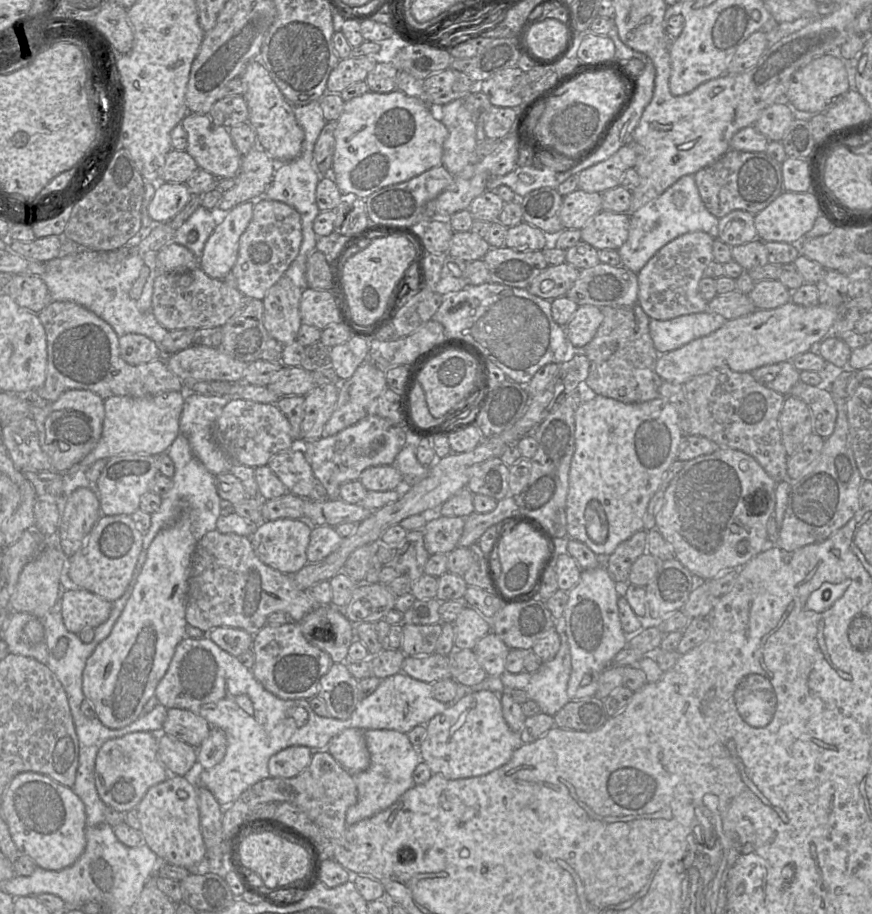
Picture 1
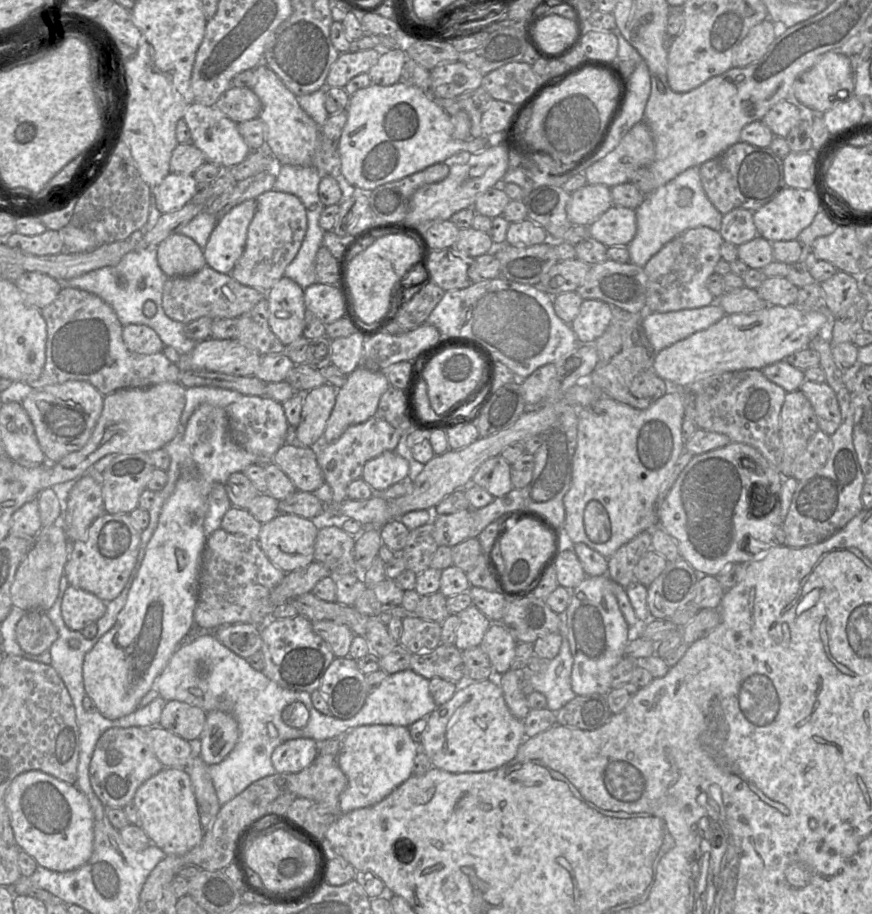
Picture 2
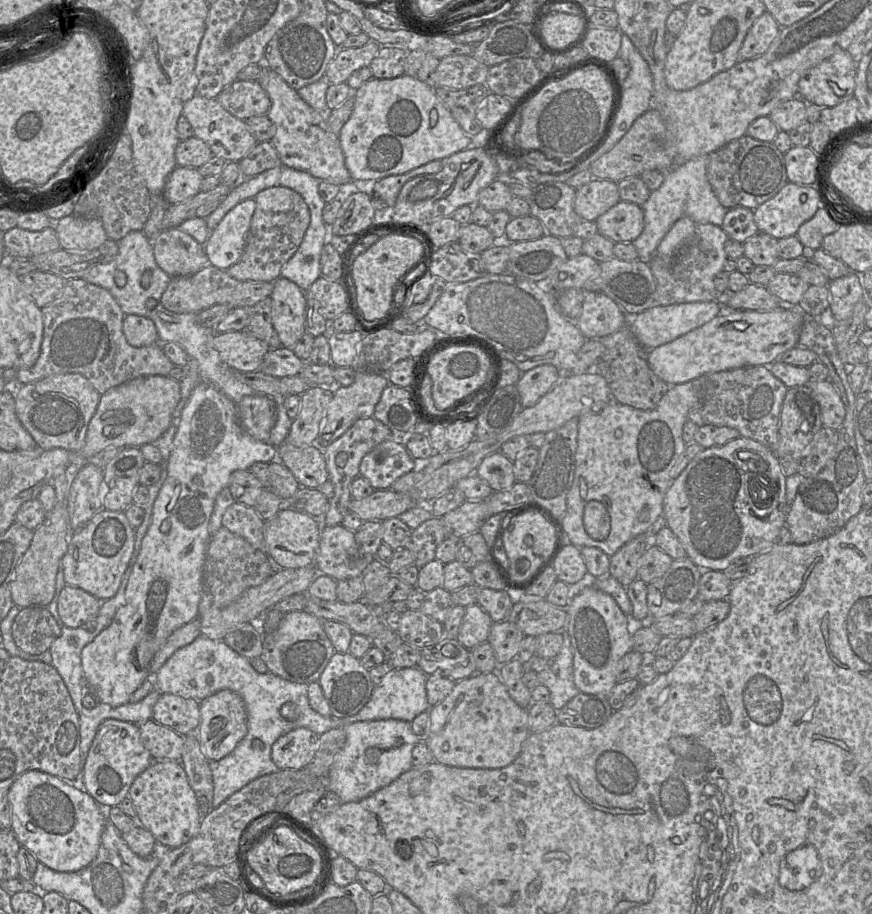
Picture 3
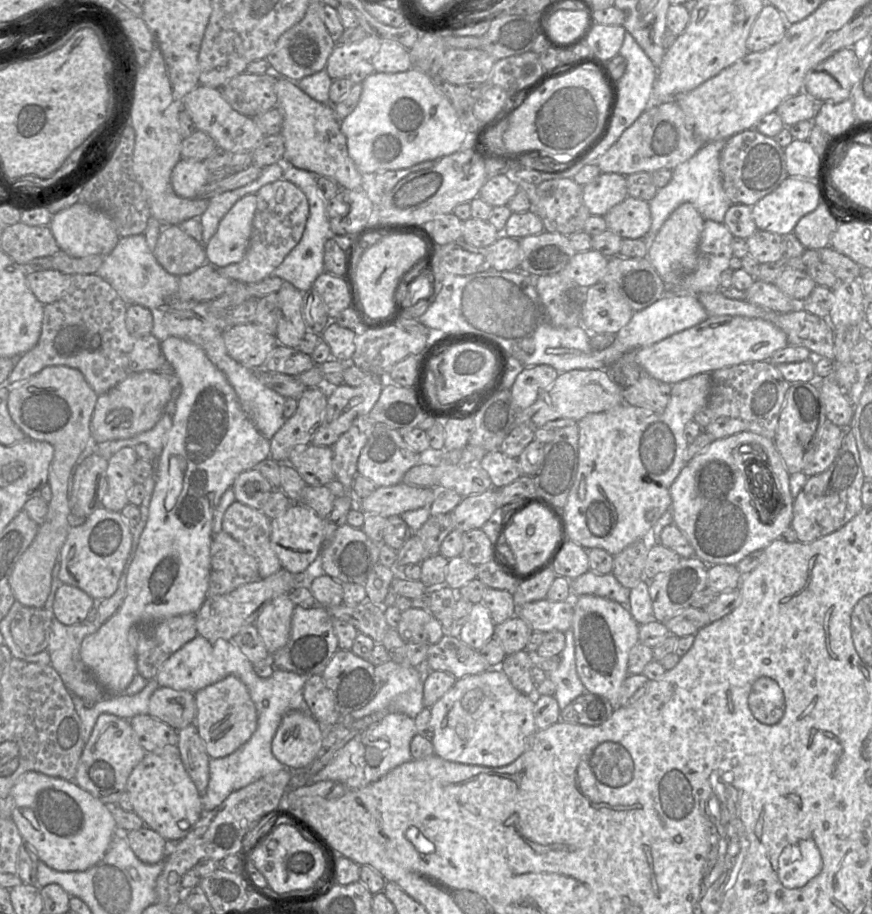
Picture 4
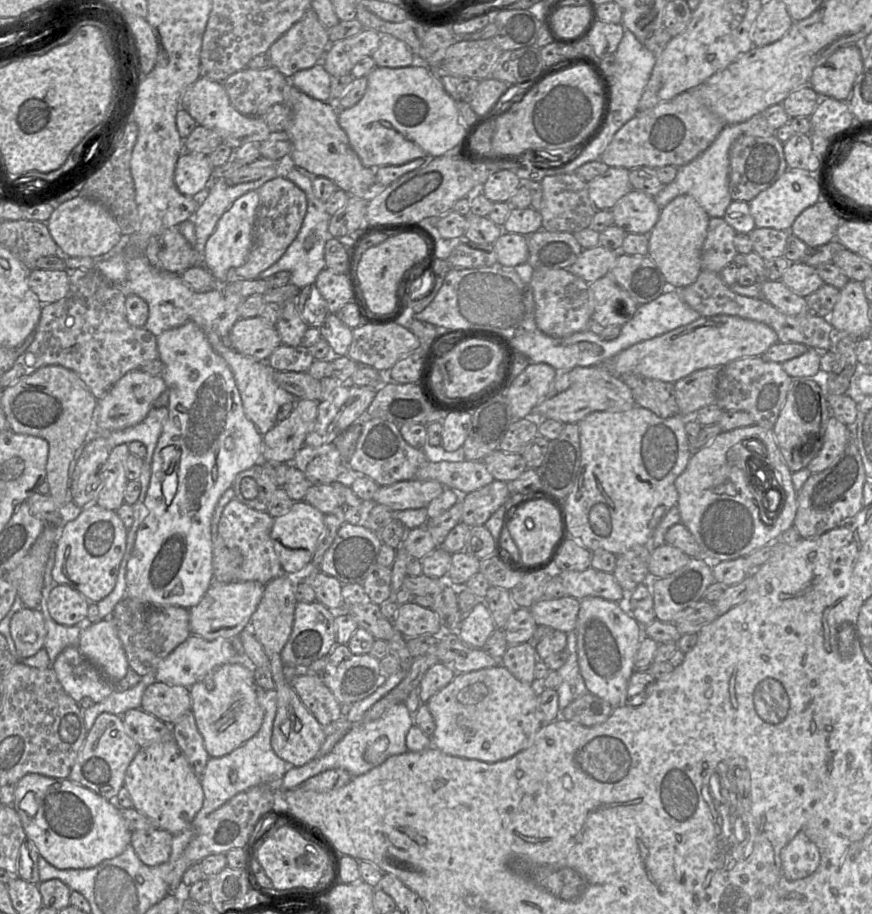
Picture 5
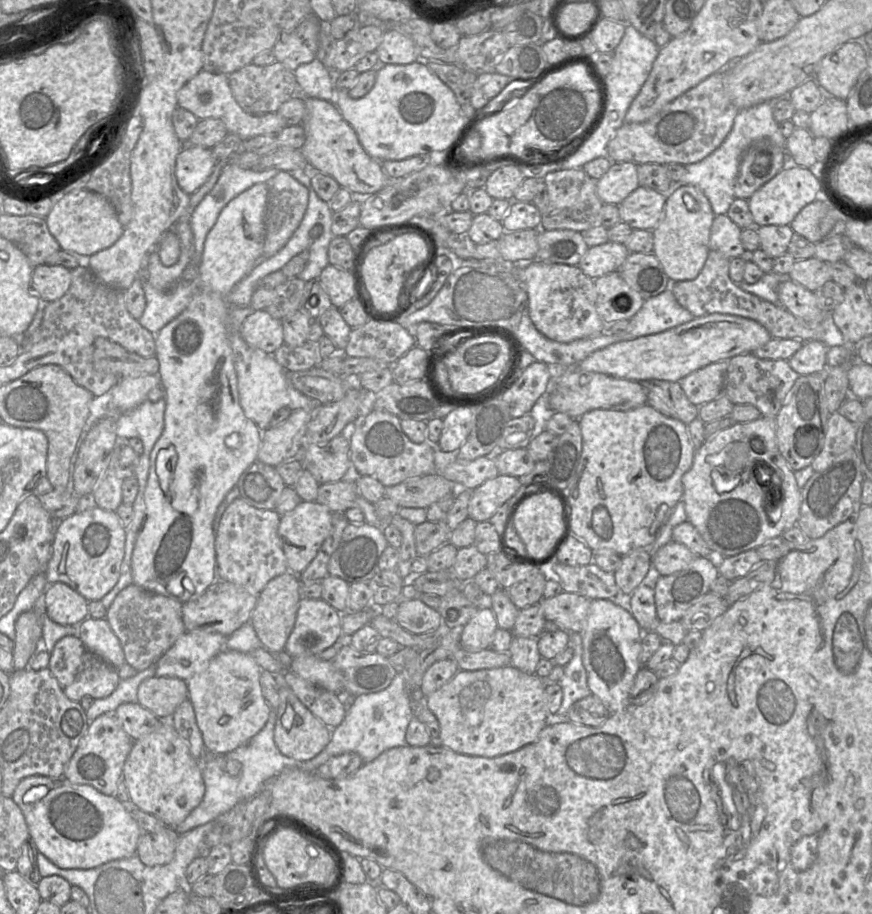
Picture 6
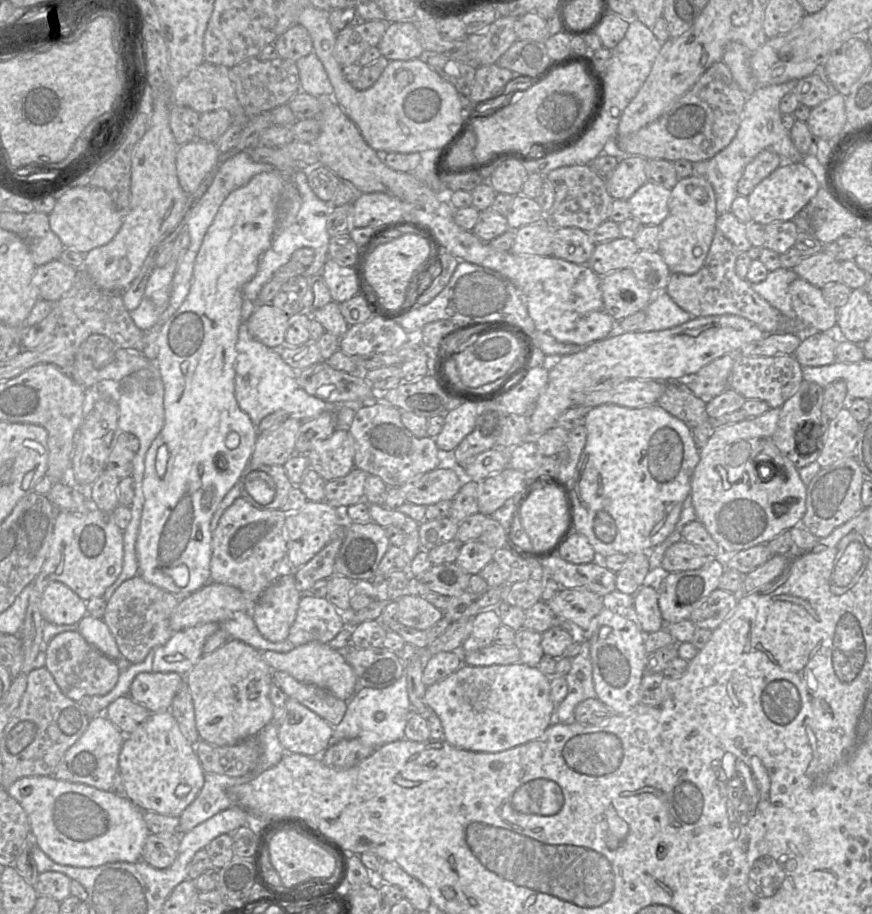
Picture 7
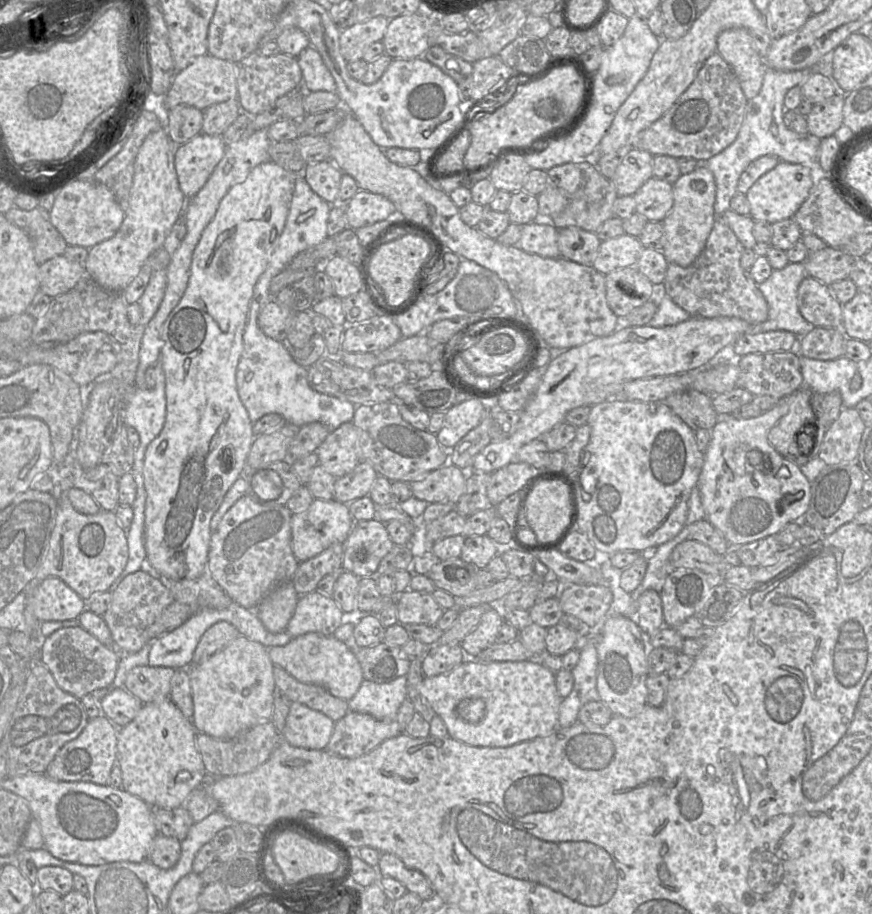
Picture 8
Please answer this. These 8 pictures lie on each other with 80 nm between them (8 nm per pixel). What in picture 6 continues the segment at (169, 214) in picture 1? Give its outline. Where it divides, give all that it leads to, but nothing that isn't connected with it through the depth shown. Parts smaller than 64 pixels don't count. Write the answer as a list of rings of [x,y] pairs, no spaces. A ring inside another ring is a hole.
[[[183,143],[175,166],[178,185],[188,195],[193,194],[207,181],[216,163],[212,148]]]

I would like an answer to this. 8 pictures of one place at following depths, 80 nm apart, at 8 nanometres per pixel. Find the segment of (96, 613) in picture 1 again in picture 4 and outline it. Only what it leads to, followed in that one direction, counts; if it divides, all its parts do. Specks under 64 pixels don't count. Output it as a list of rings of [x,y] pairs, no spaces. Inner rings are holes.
[[[63,583],[55,594],[53,612],[64,625],[86,622],[86,617],[98,601],[76,586]]]

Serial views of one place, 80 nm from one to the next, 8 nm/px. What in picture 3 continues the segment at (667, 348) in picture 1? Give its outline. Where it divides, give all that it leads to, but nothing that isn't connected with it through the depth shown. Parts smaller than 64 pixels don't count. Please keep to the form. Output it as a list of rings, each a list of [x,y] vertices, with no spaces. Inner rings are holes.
[[[717,301],[689,302],[667,306],[654,305],[634,317],[629,317],[629,326],[638,342],[650,350],[701,327],[720,313],[721,305]]]

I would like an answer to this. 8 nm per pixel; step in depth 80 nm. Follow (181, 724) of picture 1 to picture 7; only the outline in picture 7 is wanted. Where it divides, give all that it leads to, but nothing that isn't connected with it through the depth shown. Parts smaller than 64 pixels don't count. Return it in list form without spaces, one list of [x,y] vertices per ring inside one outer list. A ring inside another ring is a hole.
[[[141,672],[133,680],[129,696],[151,713],[170,710],[173,698],[185,683],[177,672]]]

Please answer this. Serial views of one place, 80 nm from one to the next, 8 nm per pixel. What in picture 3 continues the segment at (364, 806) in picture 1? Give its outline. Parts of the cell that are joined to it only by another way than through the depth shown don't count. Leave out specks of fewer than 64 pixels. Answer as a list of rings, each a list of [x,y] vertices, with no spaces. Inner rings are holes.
[[[398,719],[357,721],[344,727],[346,742],[324,776],[324,787],[337,794],[342,803],[359,801],[389,785],[413,767],[412,750],[419,742],[412,731],[411,722]]]

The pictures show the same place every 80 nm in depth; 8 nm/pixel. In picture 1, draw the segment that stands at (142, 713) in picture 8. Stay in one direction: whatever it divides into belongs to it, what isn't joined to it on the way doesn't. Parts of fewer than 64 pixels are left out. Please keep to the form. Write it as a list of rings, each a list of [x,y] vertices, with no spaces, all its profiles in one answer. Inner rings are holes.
[[[171,775],[165,781],[150,787],[137,808],[145,844],[161,862],[186,868],[192,873],[206,857],[197,788],[184,776]]]

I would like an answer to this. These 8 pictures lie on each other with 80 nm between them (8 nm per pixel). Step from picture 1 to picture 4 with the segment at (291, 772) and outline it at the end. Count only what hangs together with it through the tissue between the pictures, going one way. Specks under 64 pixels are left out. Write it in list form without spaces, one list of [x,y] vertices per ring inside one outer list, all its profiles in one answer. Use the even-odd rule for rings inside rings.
[[[298,710],[287,712],[273,737],[272,753],[286,769],[306,767],[318,754],[322,744],[322,725],[312,714]]]

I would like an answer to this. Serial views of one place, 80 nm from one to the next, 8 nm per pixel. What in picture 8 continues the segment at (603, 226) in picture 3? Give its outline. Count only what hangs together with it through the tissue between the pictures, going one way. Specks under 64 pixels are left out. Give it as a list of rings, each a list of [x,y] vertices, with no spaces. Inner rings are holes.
[[[651,177],[633,195],[636,201],[636,212],[643,214],[649,221],[663,221],[674,204],[673,184]]]

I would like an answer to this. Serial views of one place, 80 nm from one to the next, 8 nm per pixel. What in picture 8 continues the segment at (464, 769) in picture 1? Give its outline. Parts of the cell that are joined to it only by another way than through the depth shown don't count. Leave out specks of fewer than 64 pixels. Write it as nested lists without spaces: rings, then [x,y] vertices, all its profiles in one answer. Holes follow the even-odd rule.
[[[466,658],[448,672],[425,677],[420,684],[420,693],[444,721],[451,738],[477,747],[508,747],[546,736],[558,727],[563,698],[557,691],[555,674],[537,659],[482,662]]]

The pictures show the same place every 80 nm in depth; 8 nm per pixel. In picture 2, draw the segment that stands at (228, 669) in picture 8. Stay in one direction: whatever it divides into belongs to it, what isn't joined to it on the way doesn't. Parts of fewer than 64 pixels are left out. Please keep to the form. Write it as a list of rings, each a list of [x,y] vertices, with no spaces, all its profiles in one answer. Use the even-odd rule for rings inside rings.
[[[210,711],[206,714],[206,722],[196,745],[198,753],[208,765],[222,762],[239,738],[238,723],[235,718],[223,711]]]

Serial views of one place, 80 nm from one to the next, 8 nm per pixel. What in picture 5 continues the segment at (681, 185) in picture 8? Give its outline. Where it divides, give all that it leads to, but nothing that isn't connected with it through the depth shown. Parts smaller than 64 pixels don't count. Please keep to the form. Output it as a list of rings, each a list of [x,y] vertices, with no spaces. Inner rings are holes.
[[[680,195],[661,209],[659,219],[648,235],[648,255],[656,263],[668,287],[681,289],[694,283],[702,270],[701,254],[710,216],[690,195]]]

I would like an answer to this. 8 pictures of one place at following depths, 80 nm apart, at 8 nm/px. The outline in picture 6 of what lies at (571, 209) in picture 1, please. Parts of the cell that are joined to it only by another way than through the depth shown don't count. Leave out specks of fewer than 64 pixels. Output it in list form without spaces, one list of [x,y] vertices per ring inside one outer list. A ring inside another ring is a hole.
[[[613,162],[609,170],[597,180],[597,194],[603,204],[619,205],[638,188],[638,164]]]

